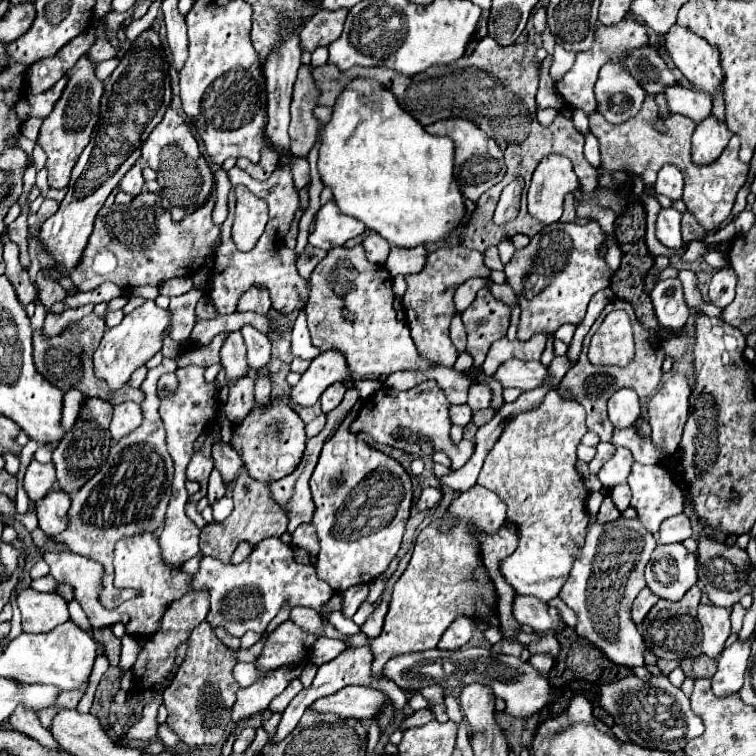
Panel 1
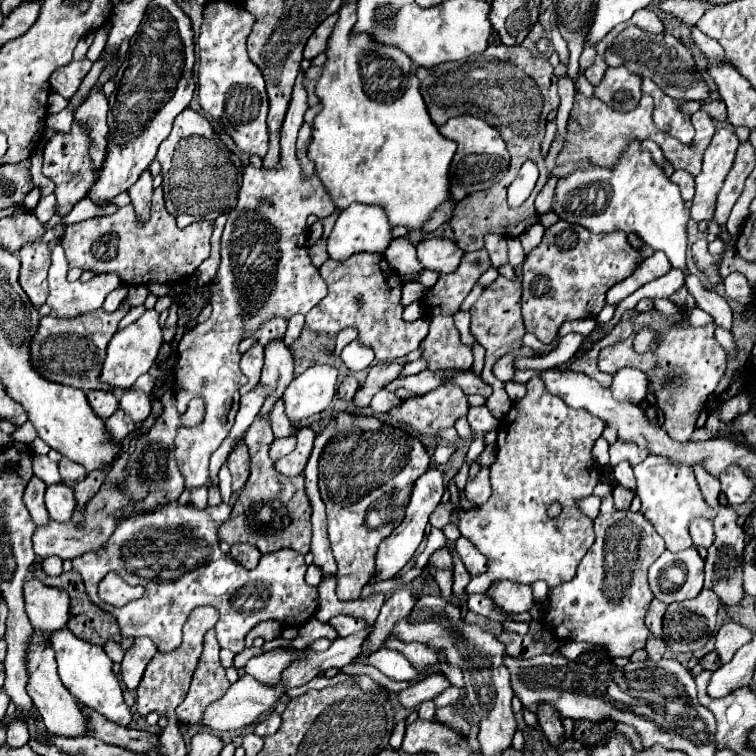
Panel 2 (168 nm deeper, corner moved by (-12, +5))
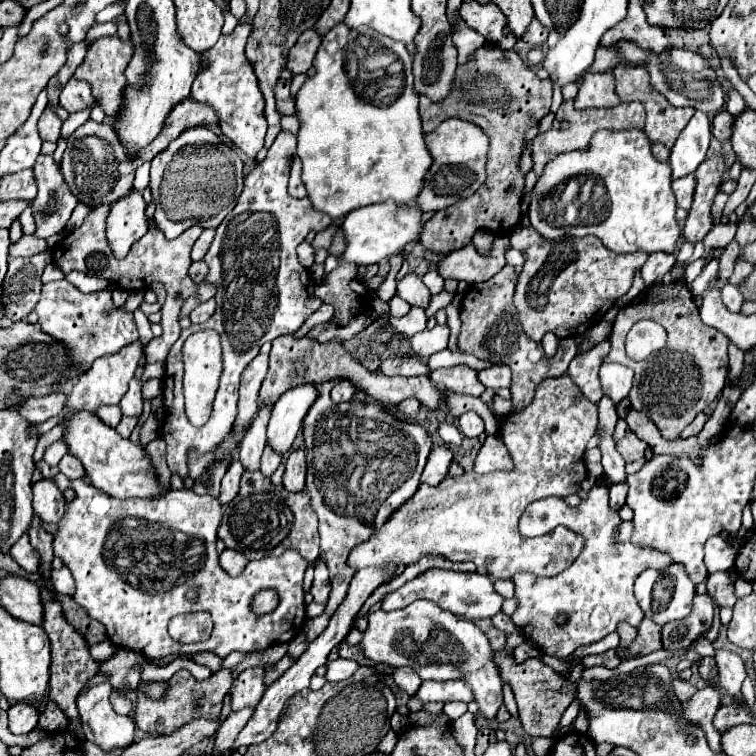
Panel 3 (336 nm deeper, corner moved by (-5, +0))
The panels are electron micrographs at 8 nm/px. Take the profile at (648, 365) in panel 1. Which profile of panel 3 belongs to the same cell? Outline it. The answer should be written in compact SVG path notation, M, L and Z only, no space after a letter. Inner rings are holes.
M605 340L599 345L595 345L591 351L583 353L583 355L577 355L569 369L567 369L567 375L571 377L571 381L581 389L581 393L593 401L593 403L599 403L599 399L603 397L603 391L601 391L601 383L599 383L599 367L601 367L601 361L609 351L611 350L611 343L609 340Z

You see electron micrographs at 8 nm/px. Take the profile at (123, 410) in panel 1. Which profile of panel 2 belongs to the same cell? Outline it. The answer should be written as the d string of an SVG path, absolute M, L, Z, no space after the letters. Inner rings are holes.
M126 390L120 396L120 408L134 420L144 422L150 414L150 396L142 390Z

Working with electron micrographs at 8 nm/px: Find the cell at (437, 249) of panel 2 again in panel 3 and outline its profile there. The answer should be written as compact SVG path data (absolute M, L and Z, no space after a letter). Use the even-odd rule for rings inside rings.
M497 237L489 257L481 257L473 245L457 249L449 255L443 255L437 263L437 273L443 279L467 281L471 285L489 281L495 273L505 267L505 249L509 247L509 237Z

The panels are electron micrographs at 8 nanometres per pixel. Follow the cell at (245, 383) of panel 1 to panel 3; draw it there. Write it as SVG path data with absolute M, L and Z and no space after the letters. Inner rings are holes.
M249 469L241 477L241 491L223 509L219 539L229 549L241 551L247 559L279 557L289 549L297 551L309 563L313 563L319 555L317 515L309 505L309 493L289 493L285 487L275 487L261 471Z

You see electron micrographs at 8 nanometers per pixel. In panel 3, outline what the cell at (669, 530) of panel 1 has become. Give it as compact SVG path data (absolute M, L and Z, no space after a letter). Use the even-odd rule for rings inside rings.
M713 535L705 543L705 565L709 573L715 571L727 571L733 567L737 557L737 551L729 545L725 545L725 539L721 535Z

